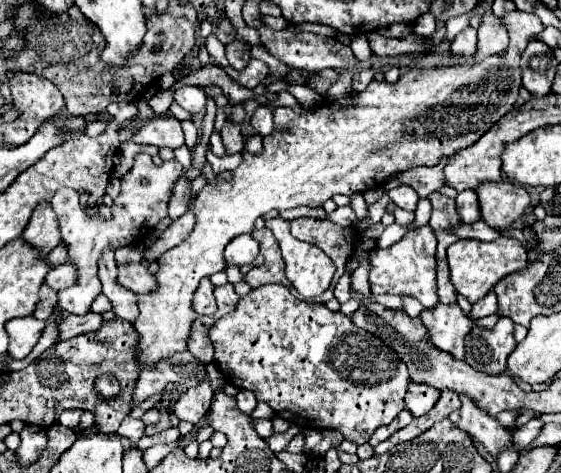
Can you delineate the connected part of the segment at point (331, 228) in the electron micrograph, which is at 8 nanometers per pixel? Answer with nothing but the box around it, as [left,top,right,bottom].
[291,217,357,303]

